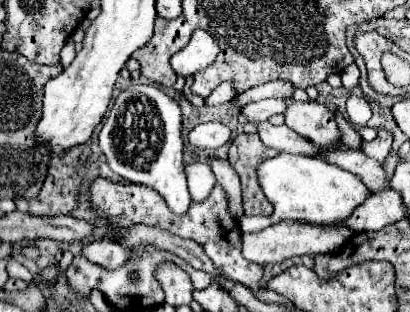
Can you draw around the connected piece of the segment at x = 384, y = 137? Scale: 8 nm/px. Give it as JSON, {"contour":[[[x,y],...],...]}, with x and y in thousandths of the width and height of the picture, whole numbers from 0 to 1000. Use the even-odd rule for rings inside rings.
{"contour":[[[924,410],[924,436],[910,449],[910,455],[890,455],[880,468],[880,487],[895,494],[900,506],[920,513],[924,526],[934,526],[934,513],[944,506],[944,494],[954,487],[954,455],[959,455],[959,436],[949,417],[939,410]]]}

